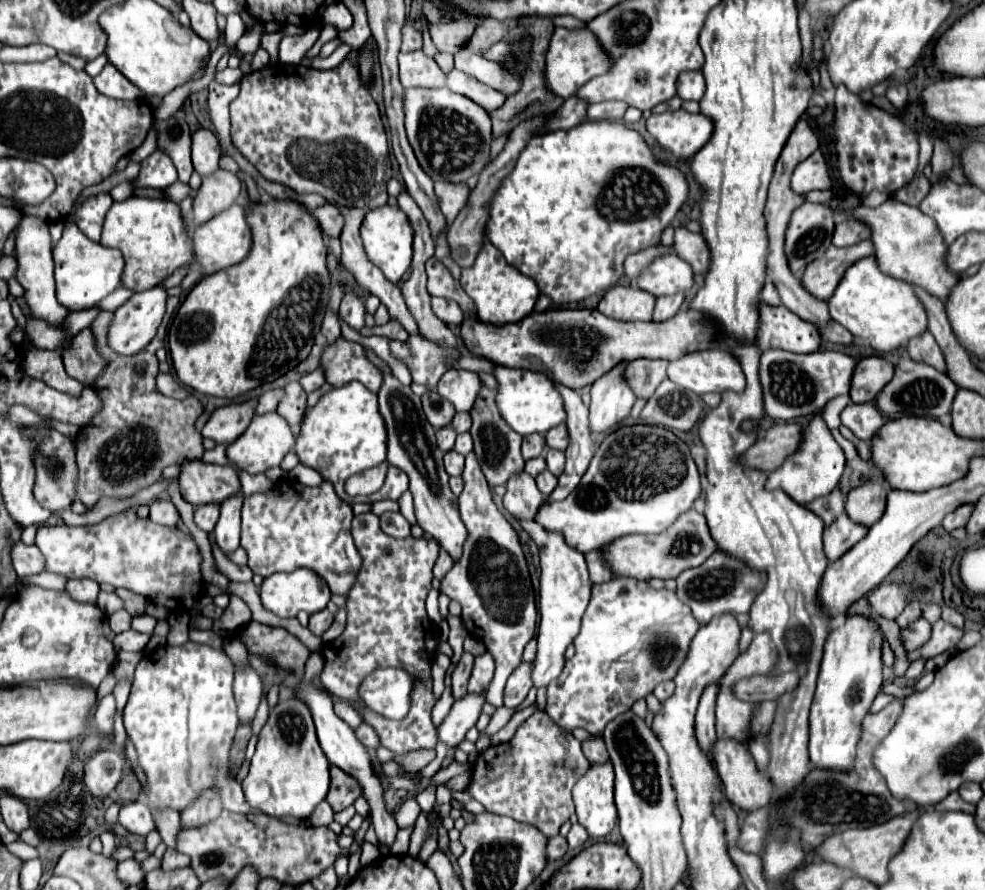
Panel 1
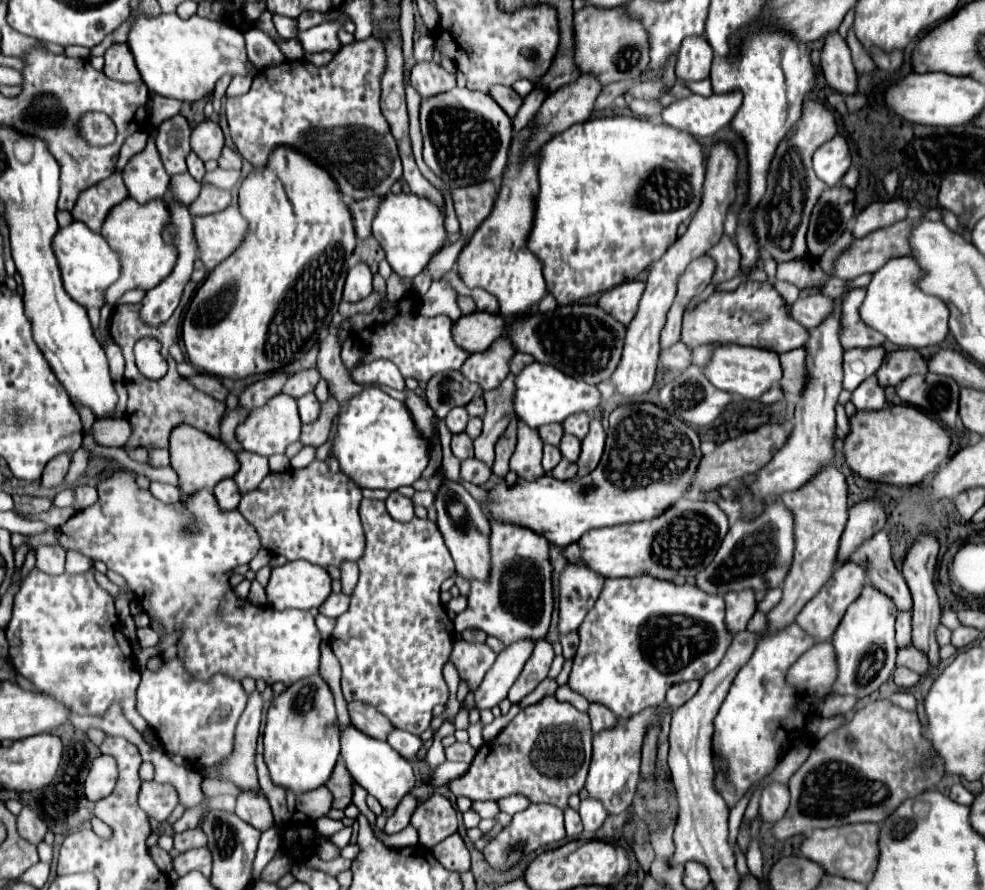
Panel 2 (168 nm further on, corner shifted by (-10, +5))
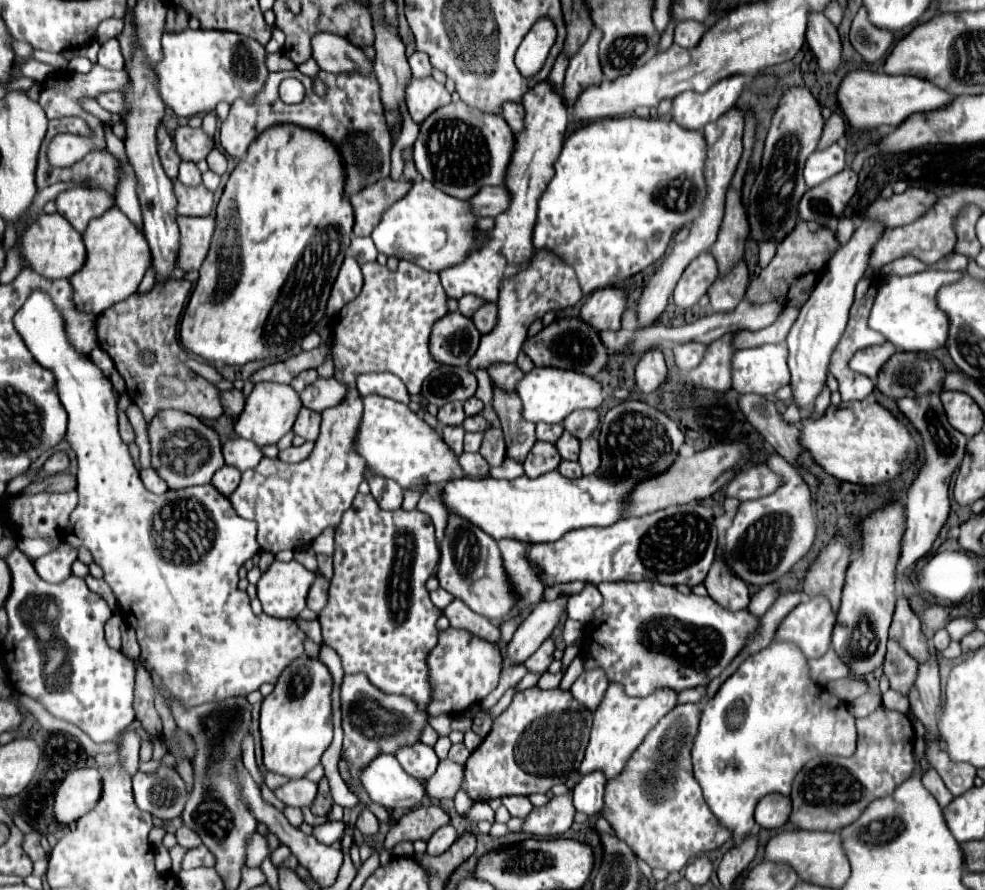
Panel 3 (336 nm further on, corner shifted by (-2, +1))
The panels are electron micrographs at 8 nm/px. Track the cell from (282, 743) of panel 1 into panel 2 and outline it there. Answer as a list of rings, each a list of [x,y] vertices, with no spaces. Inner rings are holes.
[[[319,674],[297,680],[283,690],[269,706],[263,732],[265,764],[271,772],[271,780],[283,788],[291,788],[295,794],[323,786],[339,756],[339,728],[335,722],[333,694]]]

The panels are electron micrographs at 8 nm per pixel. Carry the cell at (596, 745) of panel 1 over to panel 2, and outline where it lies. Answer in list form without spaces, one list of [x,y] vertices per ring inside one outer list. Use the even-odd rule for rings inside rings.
[[[589,704],[587,710],[589,718],[591,718],[591,726],[593,726],[593,734],[601,732],[603,728],[611,728],[617,722],[617,716],[603,704]]]

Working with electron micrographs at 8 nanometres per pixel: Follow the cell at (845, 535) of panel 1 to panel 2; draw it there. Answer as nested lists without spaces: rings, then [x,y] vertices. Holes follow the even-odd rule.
[[[885,530],[875,534],[871,540],[863,542],[851,554],[851,562],[863,564],[871,584],[875,584],[875,588],[879,588],[887,596],[891,596],[899,610],[911,612],[911,608],[913,608],[911,592],[905,584],[903,574],[895,568],[895,564],[891,560],[891,544],[889,544]]]

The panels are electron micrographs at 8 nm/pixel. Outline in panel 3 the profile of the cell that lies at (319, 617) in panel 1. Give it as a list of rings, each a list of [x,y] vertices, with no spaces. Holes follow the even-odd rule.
[[[317,572],[317,580],[313,582],[307,596],[307,608],[313,610],[315,614],[319,614],[327,606],[327,588],[329,588],[329,582]]]

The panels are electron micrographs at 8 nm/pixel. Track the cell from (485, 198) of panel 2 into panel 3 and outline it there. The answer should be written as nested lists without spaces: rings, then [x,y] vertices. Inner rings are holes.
[[[483,186],[471,200],[471,212],[481,218],[481,216],[489,216],[495,218],[497,214],[505,212],[509,206],[509,192],[505,190],[505,186]]]

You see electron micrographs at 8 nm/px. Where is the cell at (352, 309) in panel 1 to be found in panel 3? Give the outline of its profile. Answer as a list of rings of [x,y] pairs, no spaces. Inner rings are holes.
[[[351,254],[345,256],[345,262],[339,270],[339,276],[333,284],[329,302],[327,302],[327,314],[335,316],[345,304],[349,304],[351,300],[355,300],[361,292],[363,286],[363,276],[361,276],[361,268],[359,264],[353,260]]]

